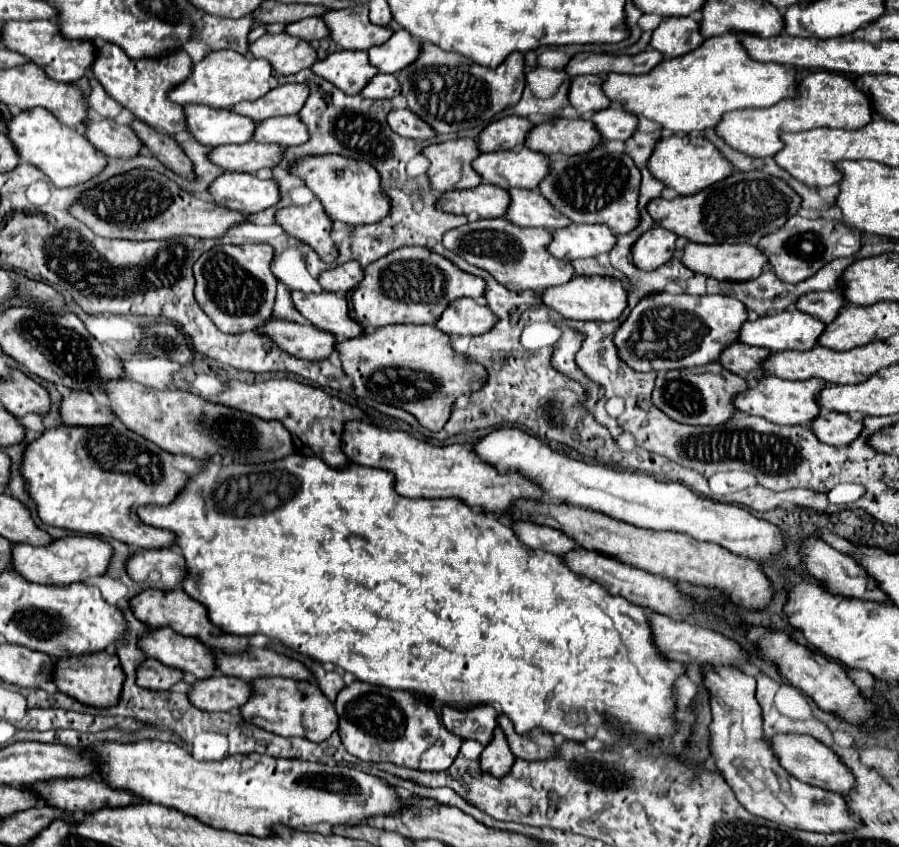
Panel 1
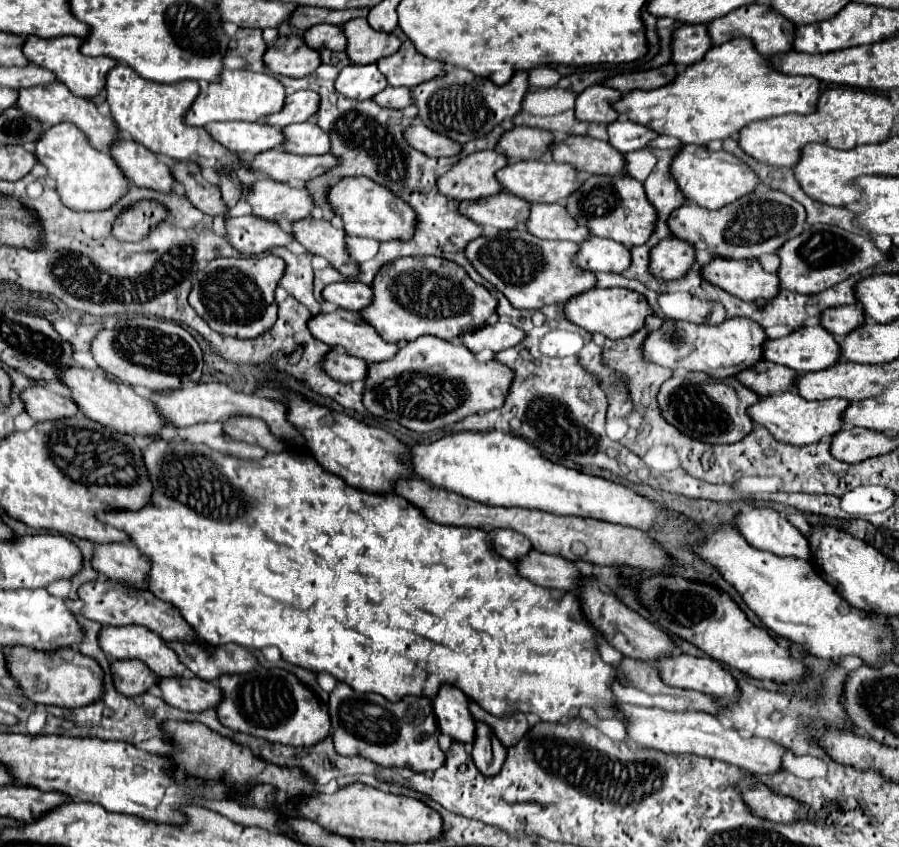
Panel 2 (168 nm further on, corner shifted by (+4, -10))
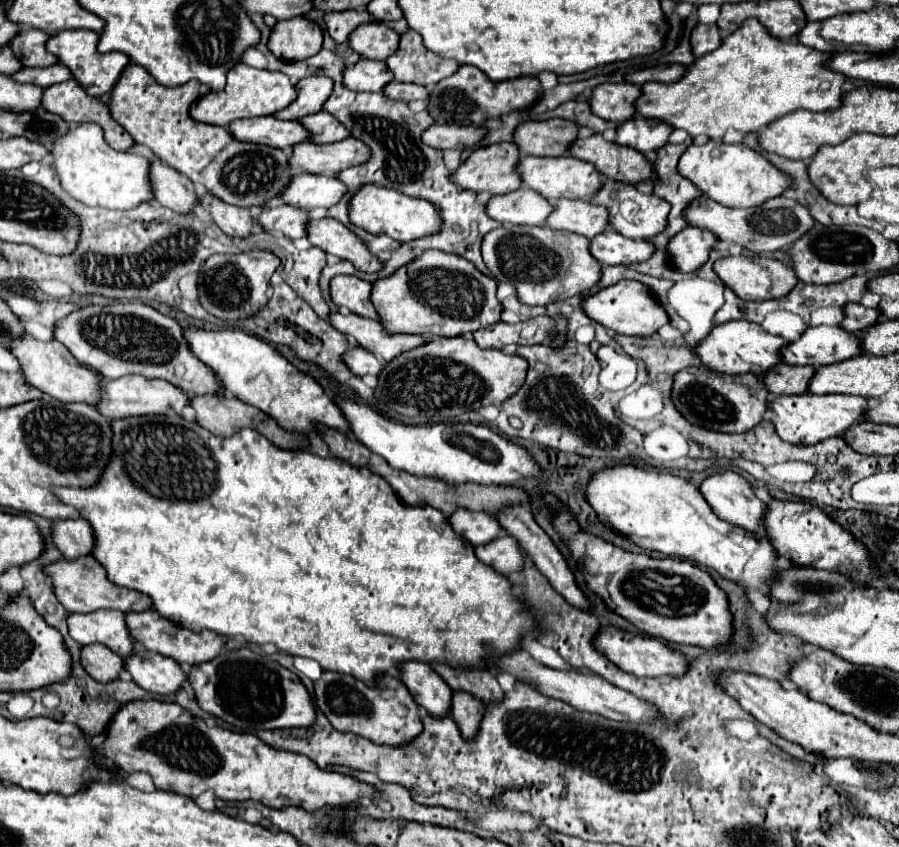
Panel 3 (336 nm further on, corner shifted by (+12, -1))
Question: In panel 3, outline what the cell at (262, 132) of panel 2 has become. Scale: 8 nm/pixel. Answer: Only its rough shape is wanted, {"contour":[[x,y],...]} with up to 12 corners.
{"contour":[[243,118],[229,130],[241,142],[291,148],[309,140],[301,122]]}

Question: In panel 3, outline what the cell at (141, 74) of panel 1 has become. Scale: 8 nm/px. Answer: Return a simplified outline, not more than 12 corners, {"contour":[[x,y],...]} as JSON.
{"contour":[[137,64],[111,116],[161,162],[239,208],[295,174],[289,154],[195,122],[199,82]]}

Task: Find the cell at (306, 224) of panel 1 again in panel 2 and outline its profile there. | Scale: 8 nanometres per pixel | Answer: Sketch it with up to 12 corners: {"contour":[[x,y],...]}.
{"contour":[[327,219],[293,223],[293,237],[343,277],[359,273],[345,231]]}

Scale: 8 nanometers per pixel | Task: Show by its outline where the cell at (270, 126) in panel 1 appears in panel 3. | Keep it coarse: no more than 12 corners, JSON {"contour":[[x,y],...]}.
{"contour":[[325,110],[301,118],[315,144],[339,142],[351,136]]}

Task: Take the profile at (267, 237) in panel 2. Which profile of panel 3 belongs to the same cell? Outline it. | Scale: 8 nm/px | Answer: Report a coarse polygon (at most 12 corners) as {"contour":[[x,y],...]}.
{"contour":[[295,206],[263,208],[267,232],[295,240],[307,236],[309,214]]}

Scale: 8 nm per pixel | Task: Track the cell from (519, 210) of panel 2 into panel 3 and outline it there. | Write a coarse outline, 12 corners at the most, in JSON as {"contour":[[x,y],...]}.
{"contour":[[525,186],[487,202],[487,214],[503,224],[541,226],[551,210]]}

